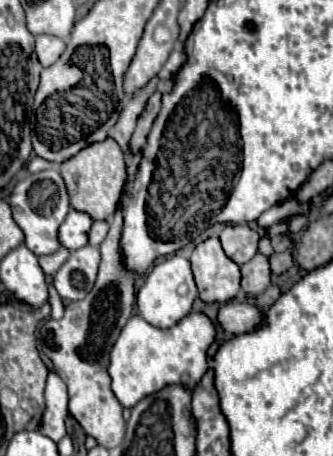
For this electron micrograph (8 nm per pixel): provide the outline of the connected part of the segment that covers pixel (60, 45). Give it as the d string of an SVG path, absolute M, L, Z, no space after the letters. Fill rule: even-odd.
M36 35L36 55L42 63L42 67L50 67L54 65L60 55L64 53L66 45L60 37L54 37L54 35Z

